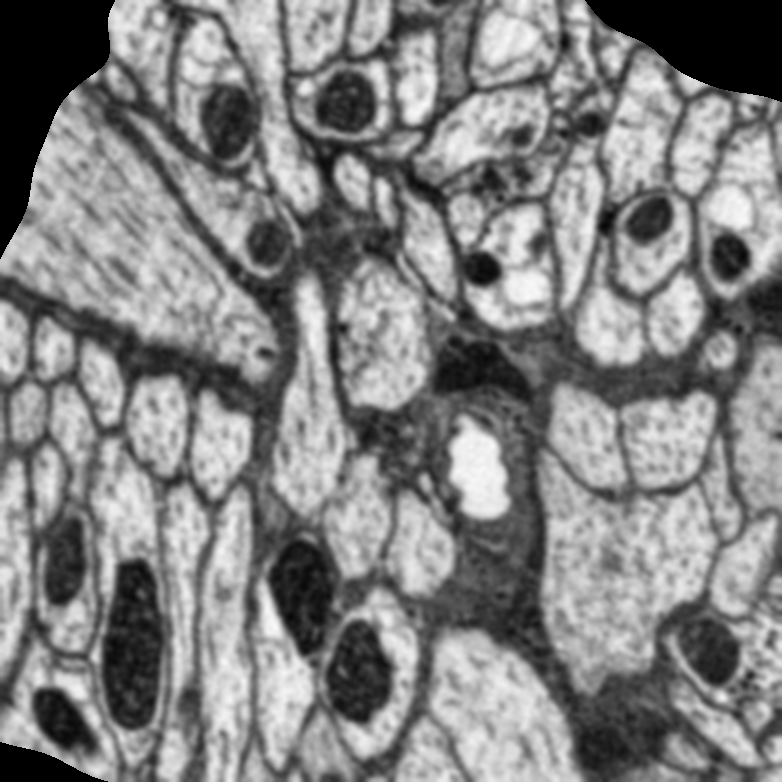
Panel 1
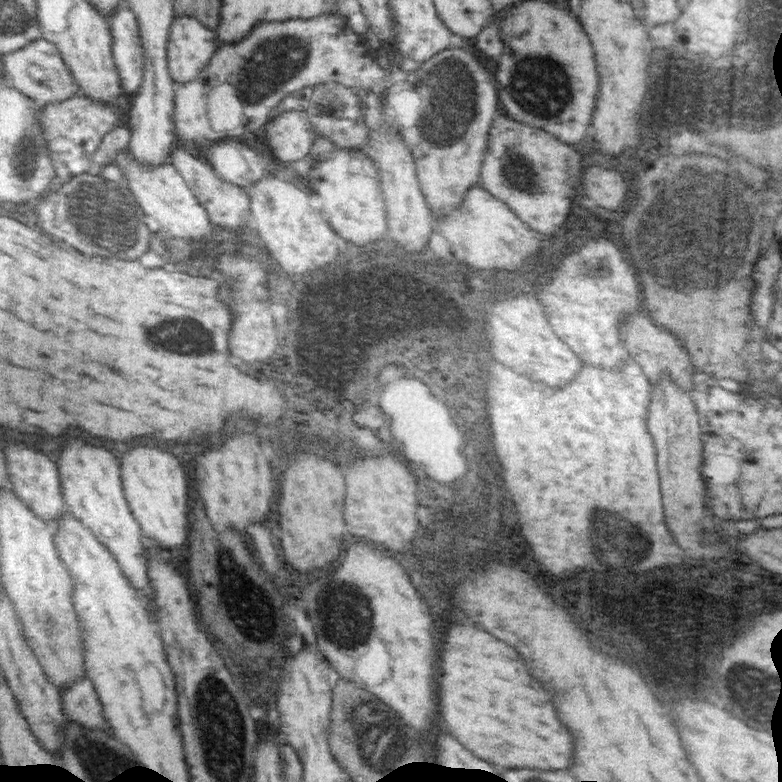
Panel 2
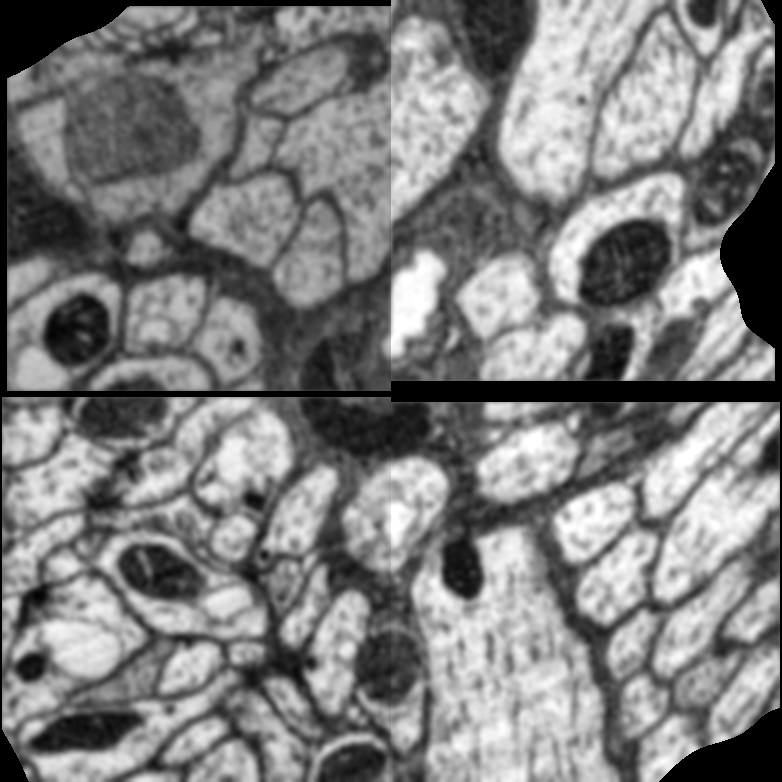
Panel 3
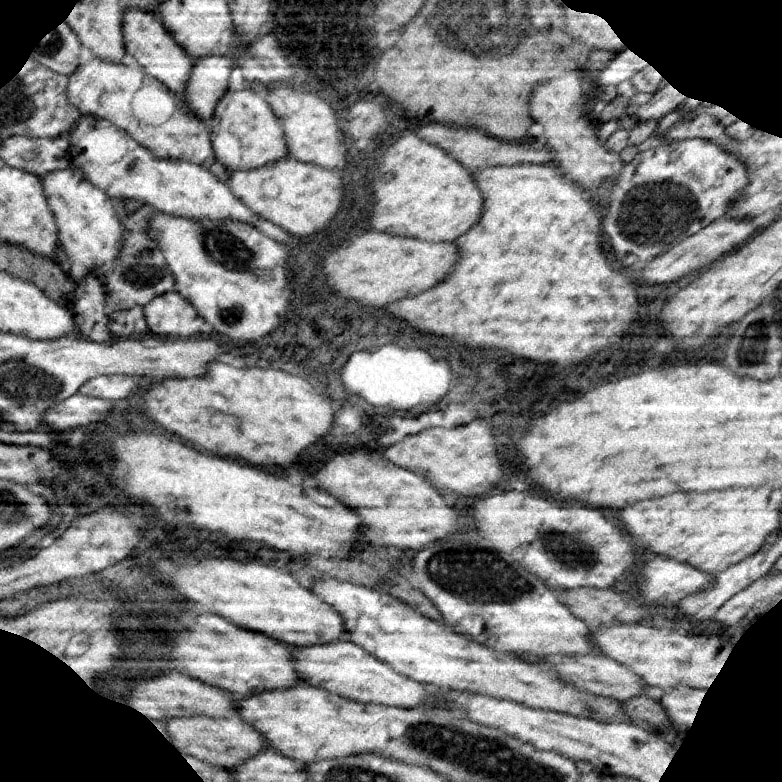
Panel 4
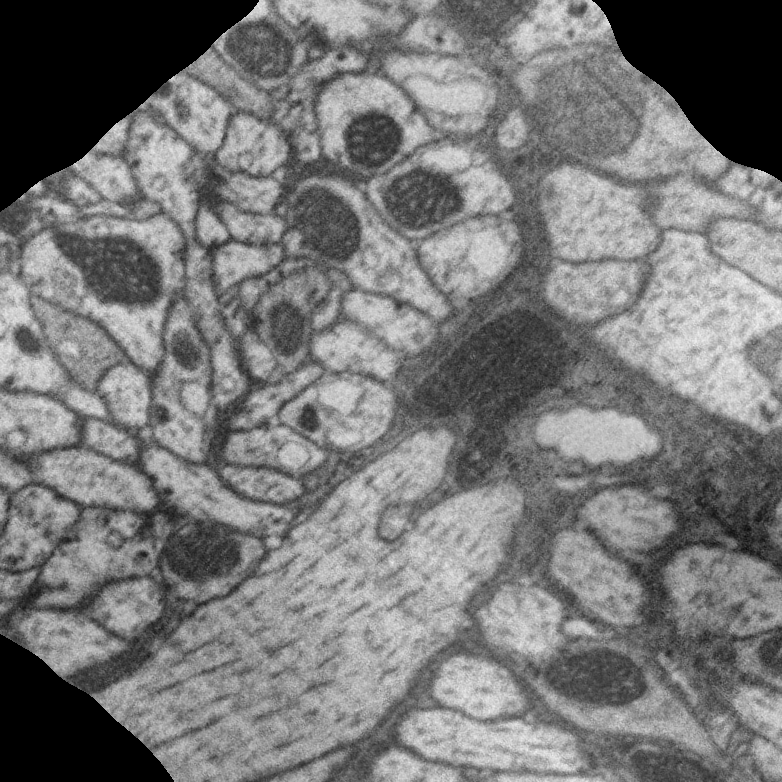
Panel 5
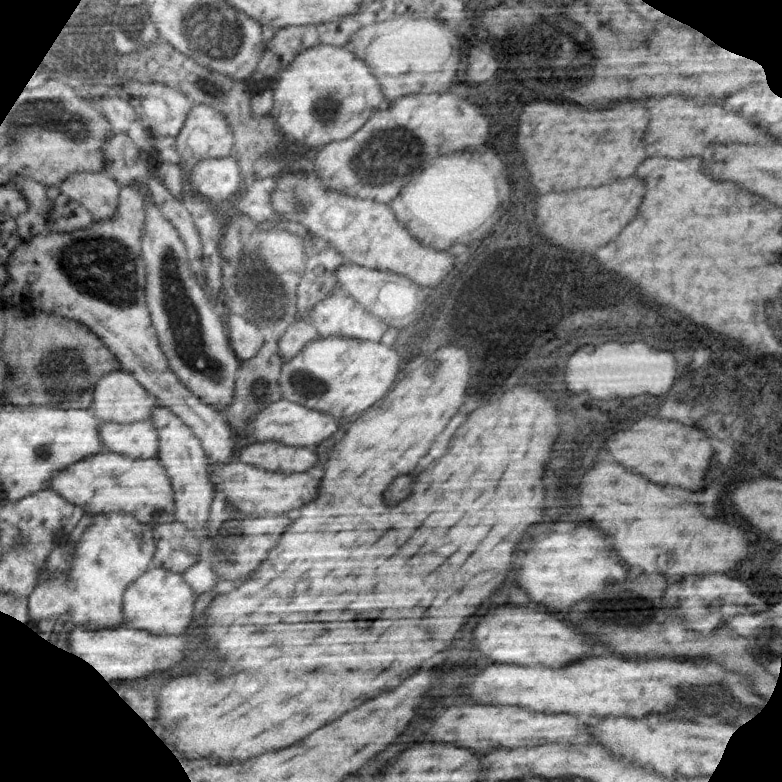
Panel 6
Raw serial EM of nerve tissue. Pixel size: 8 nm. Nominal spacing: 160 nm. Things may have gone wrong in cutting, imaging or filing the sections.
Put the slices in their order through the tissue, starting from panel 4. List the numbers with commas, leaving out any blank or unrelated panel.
4, 1, 3, 2, 5, 6

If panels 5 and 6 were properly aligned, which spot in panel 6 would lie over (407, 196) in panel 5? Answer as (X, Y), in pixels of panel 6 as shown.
(364, 156)

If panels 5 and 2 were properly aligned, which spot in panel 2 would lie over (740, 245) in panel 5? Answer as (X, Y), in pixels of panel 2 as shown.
(681, 453)

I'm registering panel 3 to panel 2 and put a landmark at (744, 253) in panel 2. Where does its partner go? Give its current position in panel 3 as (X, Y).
(146, 69)

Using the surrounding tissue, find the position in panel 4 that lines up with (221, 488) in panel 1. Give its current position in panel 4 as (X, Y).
(368, 627)

